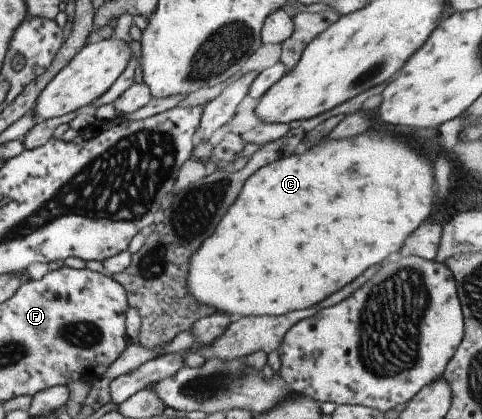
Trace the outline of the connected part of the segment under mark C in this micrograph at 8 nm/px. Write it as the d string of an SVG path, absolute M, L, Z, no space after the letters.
M363 132L357 138L351 140L335 140L335 138L326 138L320 143L307 149L300 149L298 152L289 156L280 158L258 168L245 182L233 201L233 204L227 208L223 218L215 227L215 232L203 240L203 244L195 250L195 254L189 258L189 270L185 278L185 288L197 300L199 304L211 306L215 311L221 314L227 314L230 320L243 316L279 316L289 310L298 311L315 306L321 302L325 296L337 292L343 288L347 282L357 278L365 268L373 264L381 264L389 259L392 253L398 253L405 238L415 230L421 223L426 220L433 206L434 190L431 192L431 164L417 152L417 145L413 148L414 141L410 138L401 140L391 134L383 132Z

